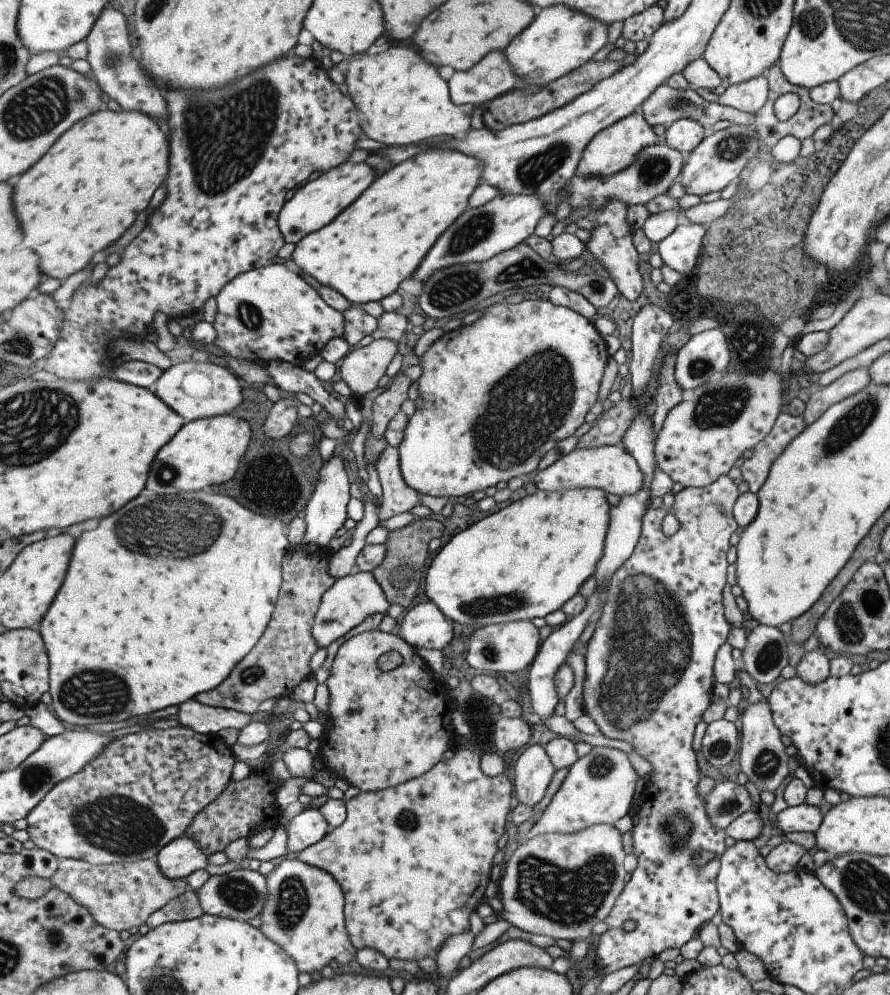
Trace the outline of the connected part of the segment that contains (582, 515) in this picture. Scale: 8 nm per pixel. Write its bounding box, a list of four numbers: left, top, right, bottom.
[425,488,609,626]

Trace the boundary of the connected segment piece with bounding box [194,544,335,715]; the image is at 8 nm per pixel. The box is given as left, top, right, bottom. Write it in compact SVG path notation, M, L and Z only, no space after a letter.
M303 544L290 547L280 565L281 584L263 634L219 686L194 696L199 704L231 708L251 715L263 700L289 696L293 687L313 676L309 661L318 649L311 635L314 614L320 598L335 578L329 574L327 554L307 552Z

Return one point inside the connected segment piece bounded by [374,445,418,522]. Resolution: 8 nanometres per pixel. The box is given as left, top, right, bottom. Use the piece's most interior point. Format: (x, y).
(397, 497)

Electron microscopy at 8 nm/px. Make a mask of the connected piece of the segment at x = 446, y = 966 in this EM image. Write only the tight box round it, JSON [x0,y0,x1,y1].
[435,929,473,977]

